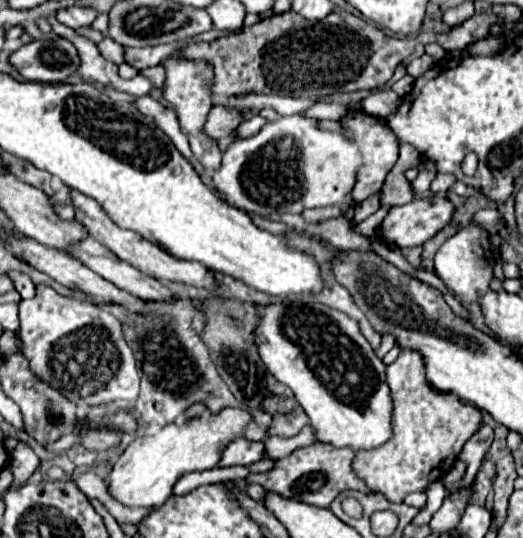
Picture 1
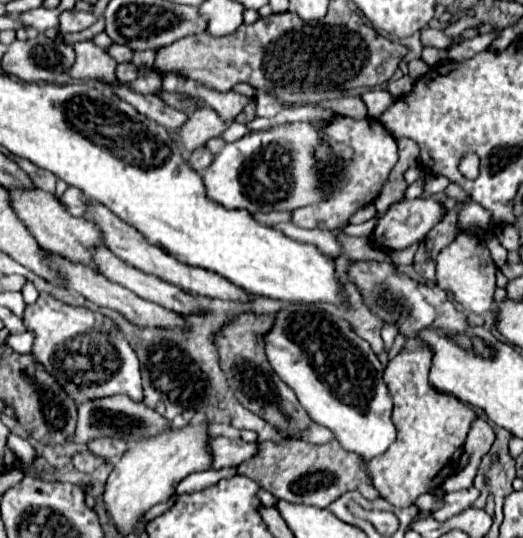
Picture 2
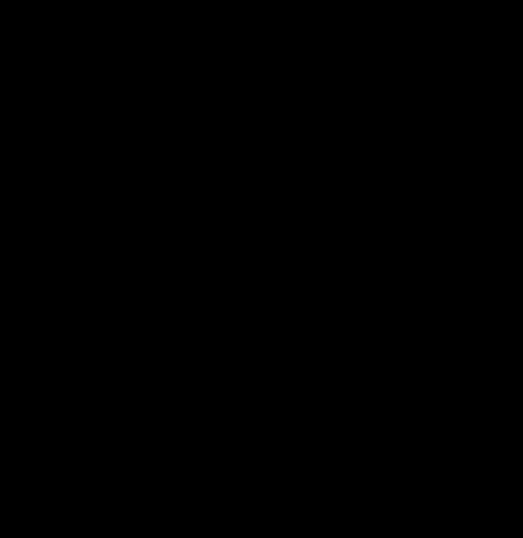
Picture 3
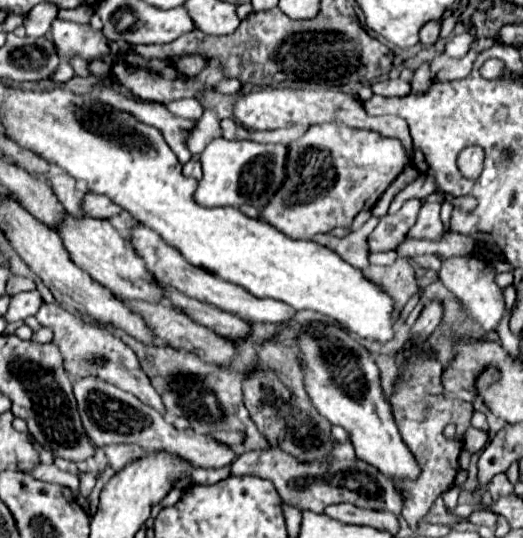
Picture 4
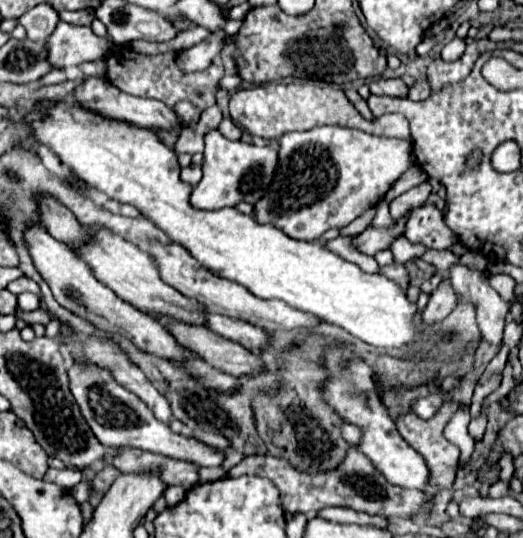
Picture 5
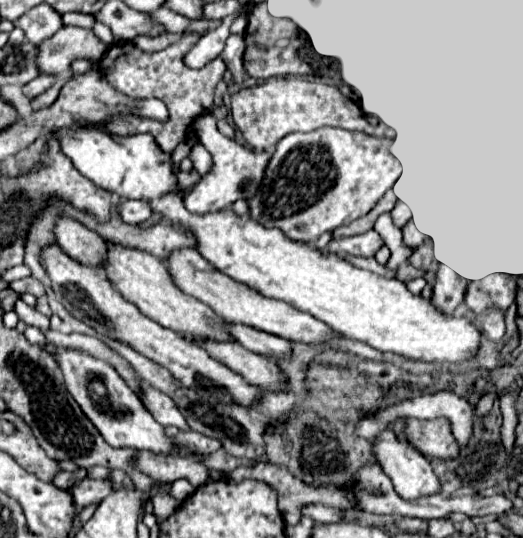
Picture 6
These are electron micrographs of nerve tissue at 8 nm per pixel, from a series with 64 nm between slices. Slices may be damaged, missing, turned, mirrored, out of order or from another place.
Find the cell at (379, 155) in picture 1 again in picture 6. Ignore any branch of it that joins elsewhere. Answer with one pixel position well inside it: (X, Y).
(317, 182)

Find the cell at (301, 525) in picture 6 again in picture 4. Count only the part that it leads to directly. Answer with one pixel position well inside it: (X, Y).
(294, 519)

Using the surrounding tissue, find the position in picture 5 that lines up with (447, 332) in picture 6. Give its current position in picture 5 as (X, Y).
(447, 332)

